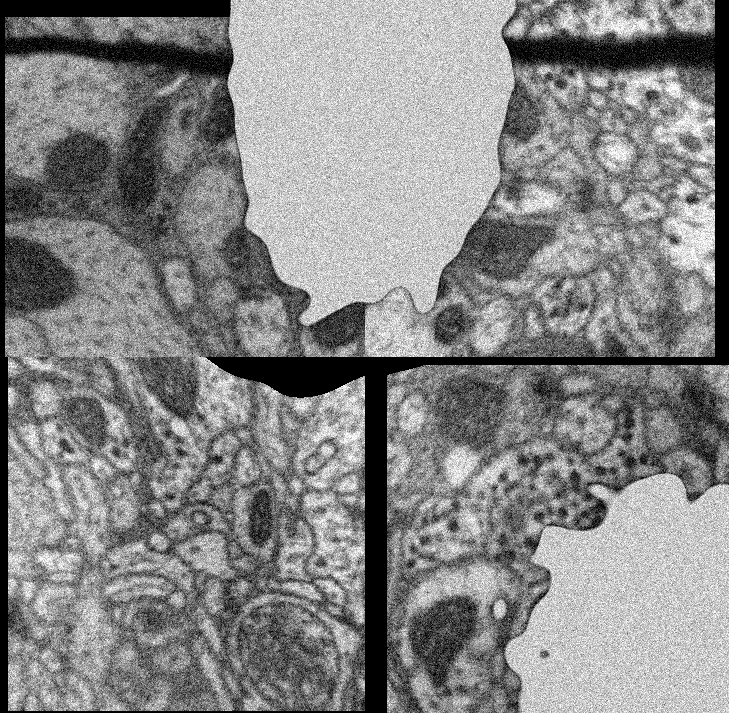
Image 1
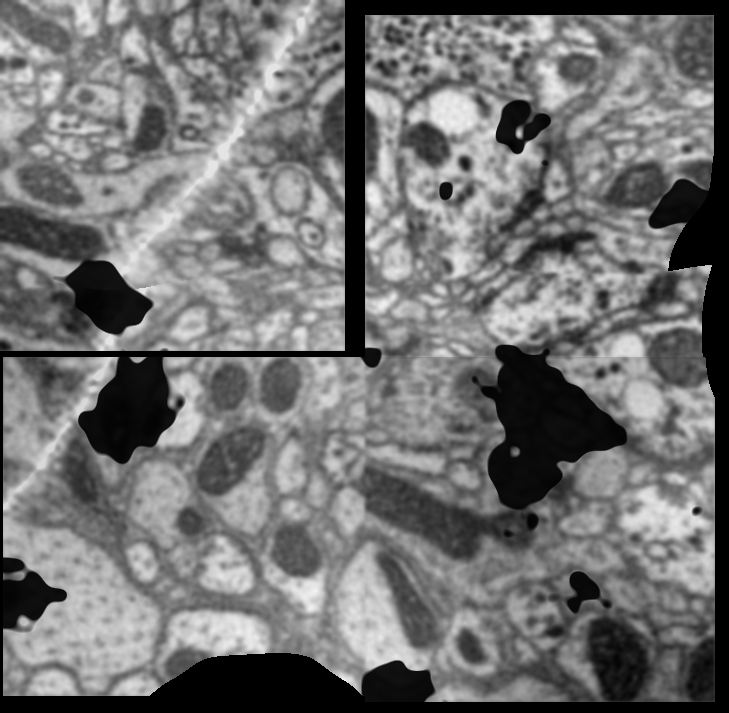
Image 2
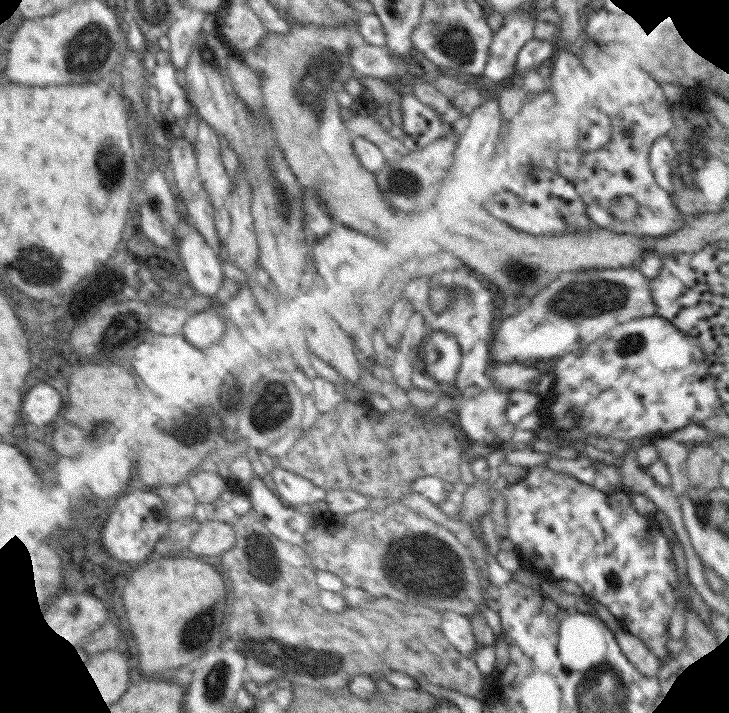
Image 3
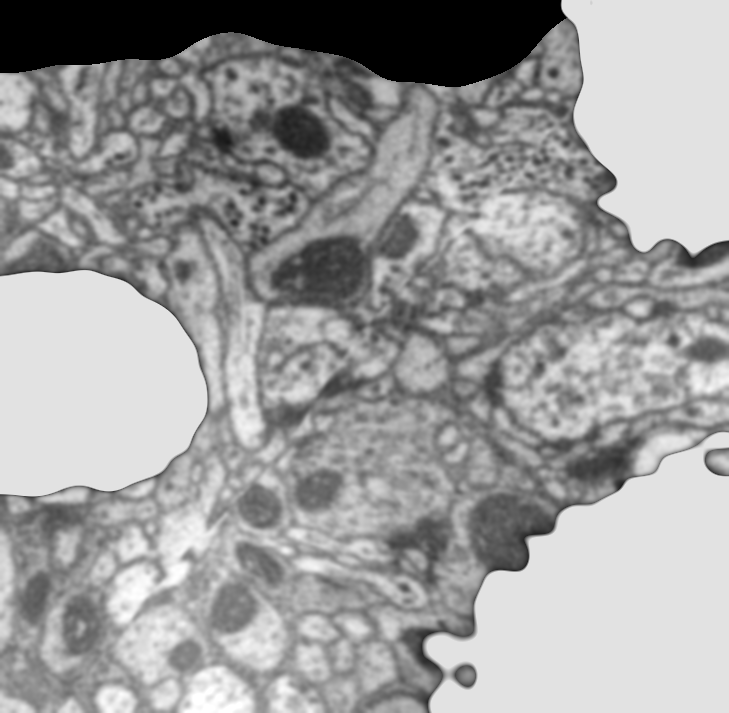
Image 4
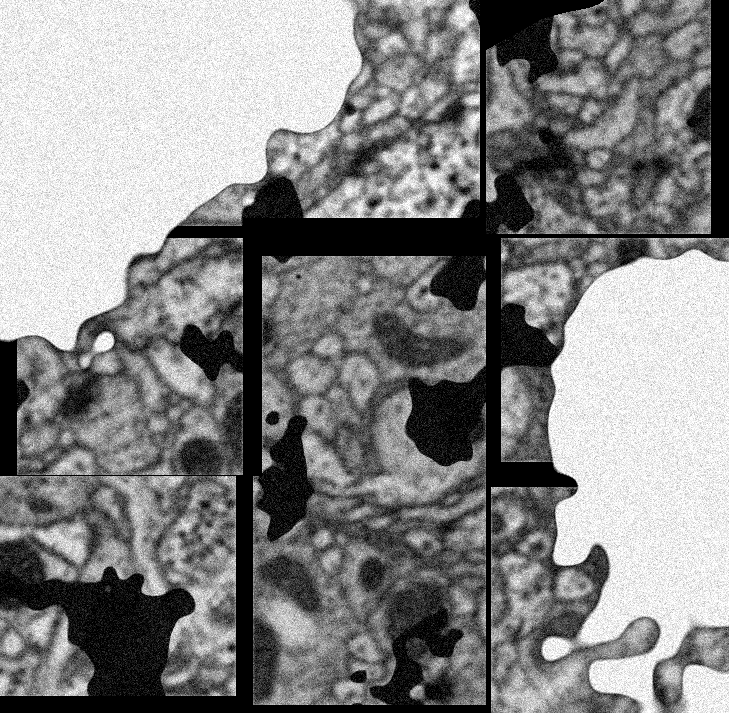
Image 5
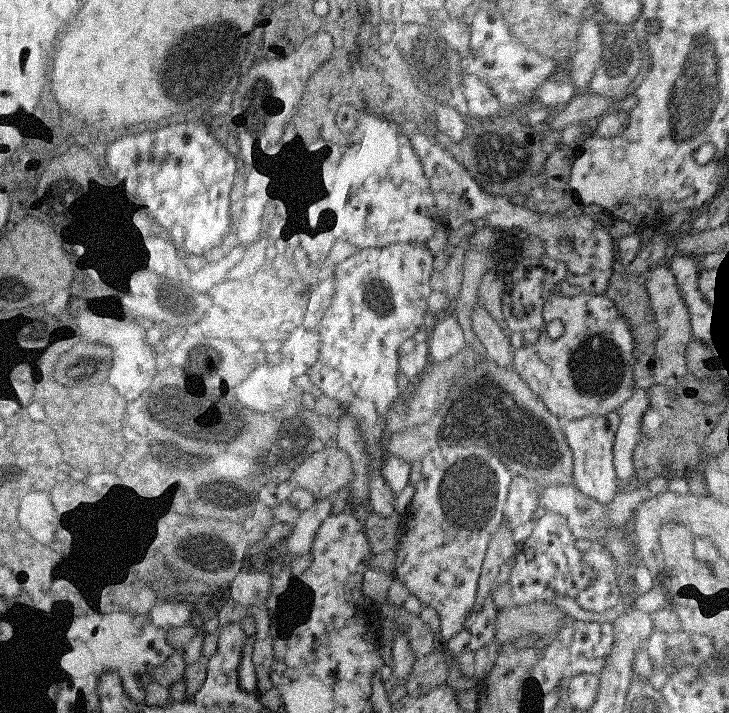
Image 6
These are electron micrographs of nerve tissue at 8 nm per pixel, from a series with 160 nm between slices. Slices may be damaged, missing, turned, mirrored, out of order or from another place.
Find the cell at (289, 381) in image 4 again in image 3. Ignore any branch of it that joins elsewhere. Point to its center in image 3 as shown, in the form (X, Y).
(443, 359)

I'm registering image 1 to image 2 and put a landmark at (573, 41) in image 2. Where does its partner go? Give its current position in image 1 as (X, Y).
(694, 488)

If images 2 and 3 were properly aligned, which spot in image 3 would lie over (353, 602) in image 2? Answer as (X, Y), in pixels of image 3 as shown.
(166, 576)

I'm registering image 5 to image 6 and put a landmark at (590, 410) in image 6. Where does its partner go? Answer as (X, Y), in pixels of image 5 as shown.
(50, 560)

